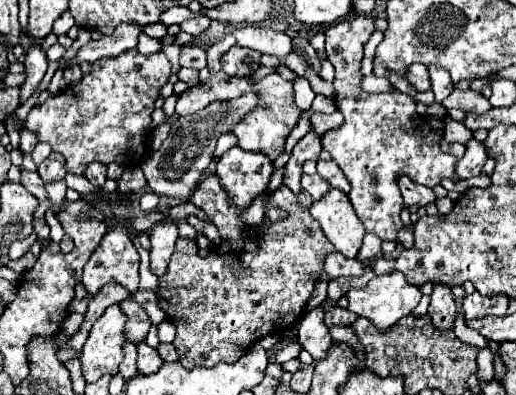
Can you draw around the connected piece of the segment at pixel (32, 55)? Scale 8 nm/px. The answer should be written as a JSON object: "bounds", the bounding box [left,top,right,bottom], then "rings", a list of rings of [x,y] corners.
{"bounds":[20,45,47,104],"rings":[[[33,45],[29,47],[27,51],[27,59],[25,59],[25,73],[27,73],[27,79],[25,83],[21,85],[21,97],[20,104],[23,104],[33,93],[33,89],[39,85],[39,81],[43,79],[47,71],[47,57],[45,53],[39,49],[39,45]]]}

